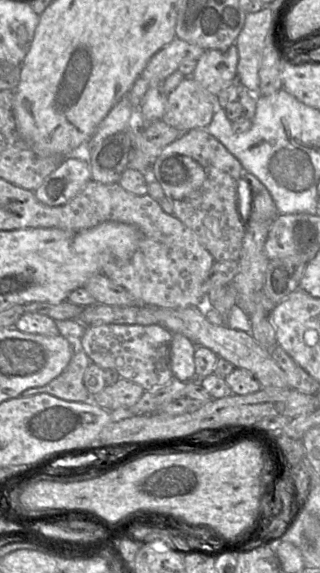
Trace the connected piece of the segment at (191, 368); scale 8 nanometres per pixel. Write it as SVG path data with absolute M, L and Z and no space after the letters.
M173 334L170 343L170 367L173 377L188 382L196 377L195 344L182 334Z

